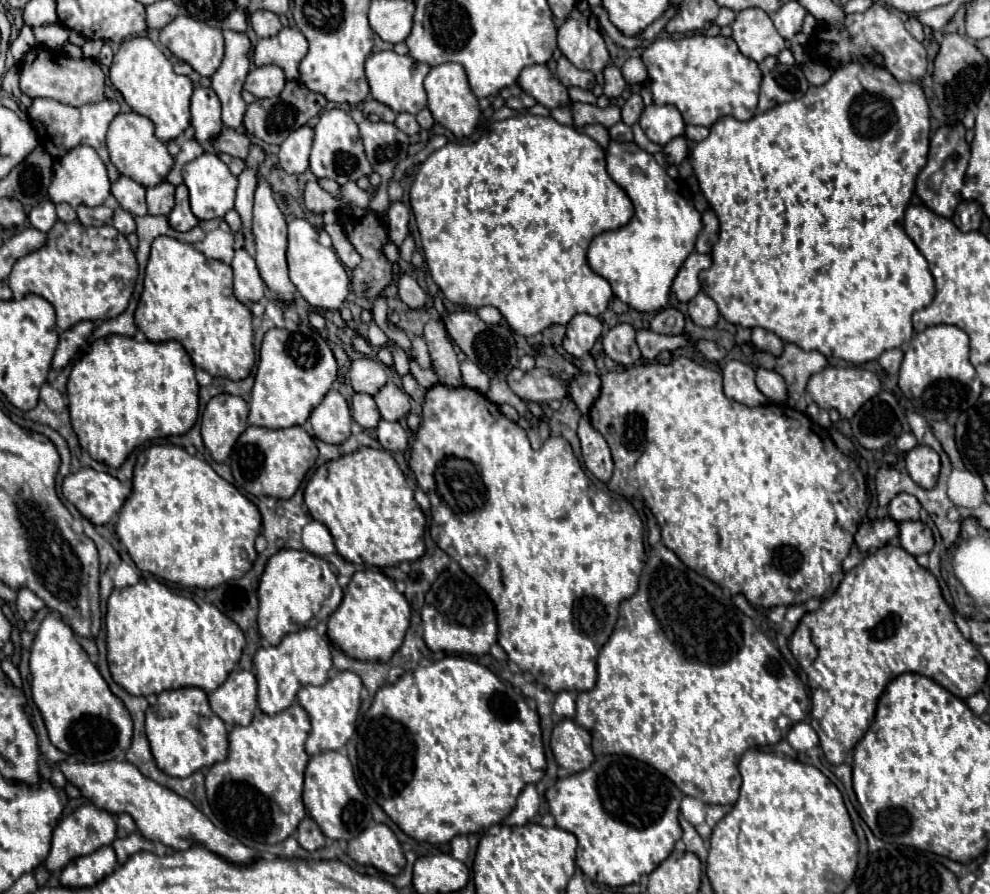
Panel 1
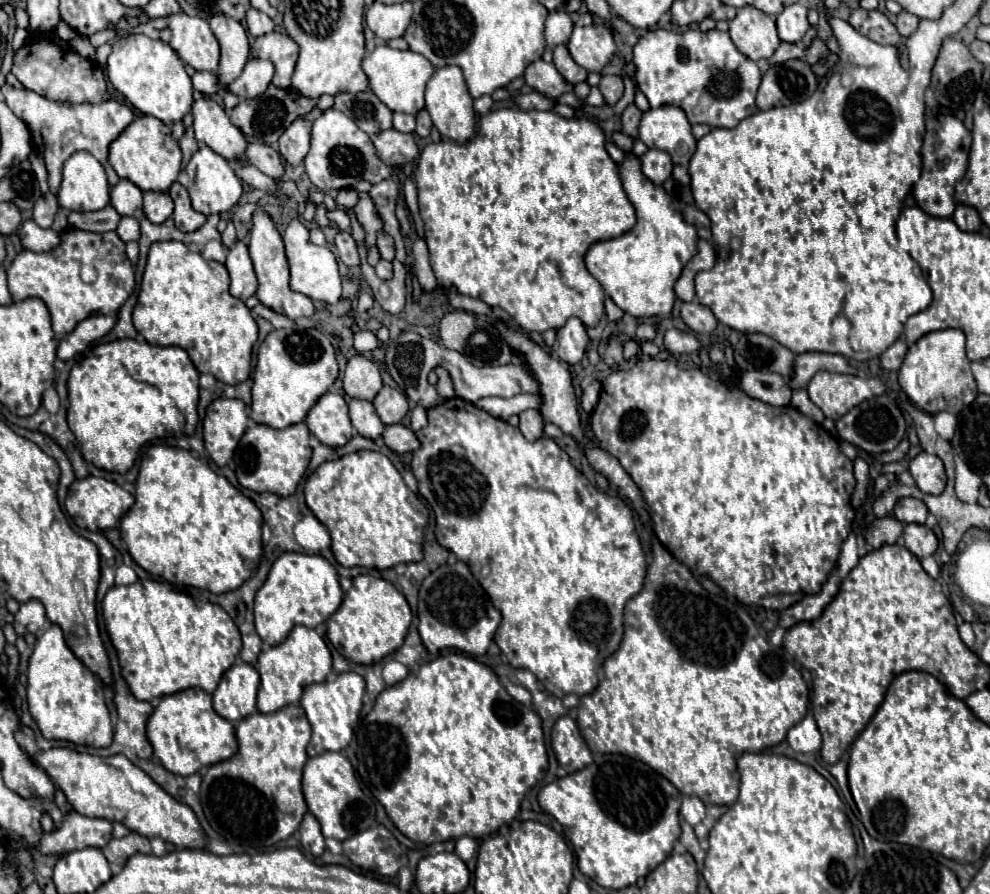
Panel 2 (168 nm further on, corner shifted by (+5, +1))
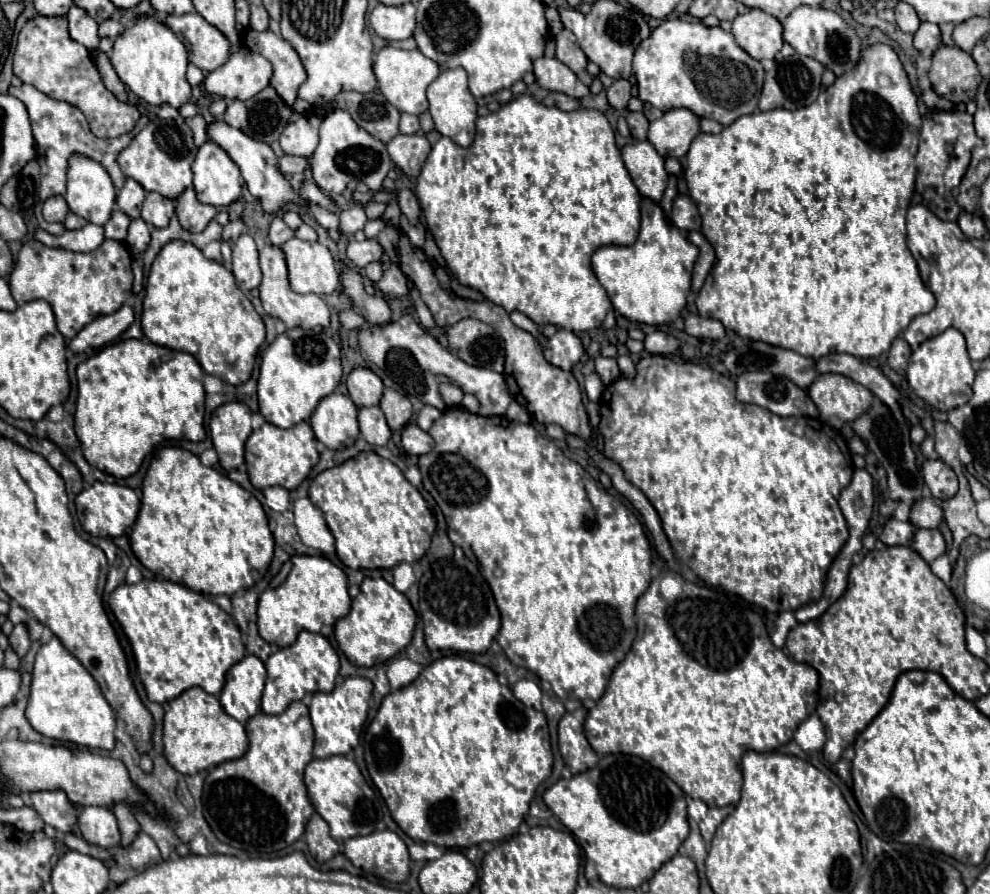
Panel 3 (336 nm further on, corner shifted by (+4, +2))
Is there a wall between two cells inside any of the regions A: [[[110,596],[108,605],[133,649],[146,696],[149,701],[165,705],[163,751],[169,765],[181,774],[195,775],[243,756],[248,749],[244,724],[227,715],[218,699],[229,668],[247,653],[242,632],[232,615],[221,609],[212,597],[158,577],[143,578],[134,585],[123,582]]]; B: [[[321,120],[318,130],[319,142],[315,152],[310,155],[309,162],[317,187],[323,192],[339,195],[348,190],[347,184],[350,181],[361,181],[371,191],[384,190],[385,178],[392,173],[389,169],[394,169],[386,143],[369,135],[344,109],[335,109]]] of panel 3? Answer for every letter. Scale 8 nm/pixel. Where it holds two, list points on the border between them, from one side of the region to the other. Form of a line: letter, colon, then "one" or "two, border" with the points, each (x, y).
A: two, border (217, 694), (206, 692), (200, 686), (191, 686), (172, 698), (166, 705)
B: one

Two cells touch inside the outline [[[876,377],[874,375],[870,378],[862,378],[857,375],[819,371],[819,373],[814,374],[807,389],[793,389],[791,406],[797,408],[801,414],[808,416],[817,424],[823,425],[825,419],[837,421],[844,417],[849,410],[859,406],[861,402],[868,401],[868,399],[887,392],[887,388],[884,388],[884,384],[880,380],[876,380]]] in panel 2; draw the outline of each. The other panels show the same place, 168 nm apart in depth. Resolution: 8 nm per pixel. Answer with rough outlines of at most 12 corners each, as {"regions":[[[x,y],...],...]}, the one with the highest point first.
{"regions":[[[819,371],[808,396],[837,421],[887,392],[876,377]],[[805,388],[793,389],[791,406],[823,425],[825,416]]]}

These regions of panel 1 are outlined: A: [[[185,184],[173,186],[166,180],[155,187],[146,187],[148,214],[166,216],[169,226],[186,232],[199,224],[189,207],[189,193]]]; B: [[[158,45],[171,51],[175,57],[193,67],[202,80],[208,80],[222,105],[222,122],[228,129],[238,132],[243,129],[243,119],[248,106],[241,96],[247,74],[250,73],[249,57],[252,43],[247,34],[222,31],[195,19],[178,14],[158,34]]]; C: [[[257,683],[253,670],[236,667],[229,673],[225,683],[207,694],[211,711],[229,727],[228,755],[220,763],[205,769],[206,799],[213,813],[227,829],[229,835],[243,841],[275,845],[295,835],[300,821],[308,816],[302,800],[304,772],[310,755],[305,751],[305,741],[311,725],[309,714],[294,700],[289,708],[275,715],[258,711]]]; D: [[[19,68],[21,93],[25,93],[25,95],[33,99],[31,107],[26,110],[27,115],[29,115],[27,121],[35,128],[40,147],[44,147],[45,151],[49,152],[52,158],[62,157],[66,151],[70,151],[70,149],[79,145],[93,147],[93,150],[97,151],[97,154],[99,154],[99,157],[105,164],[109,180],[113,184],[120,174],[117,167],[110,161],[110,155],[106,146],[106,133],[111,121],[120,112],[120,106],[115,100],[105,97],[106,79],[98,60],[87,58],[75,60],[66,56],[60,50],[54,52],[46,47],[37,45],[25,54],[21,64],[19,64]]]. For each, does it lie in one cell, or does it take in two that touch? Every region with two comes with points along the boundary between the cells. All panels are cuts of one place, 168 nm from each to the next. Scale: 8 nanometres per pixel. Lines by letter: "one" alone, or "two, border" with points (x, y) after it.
A: two, border (176, 186), (173, 195), (174, 203), (166, 216)
B: two, border (222, 31), (223, 58), (208, 80)
C: two, border (257, 710), (246, 725), (236, 724), (229, 727)
D: two, border (106, 98), (79, 106), (65, 104), (50, 98), (35, 97), (33, 99)

